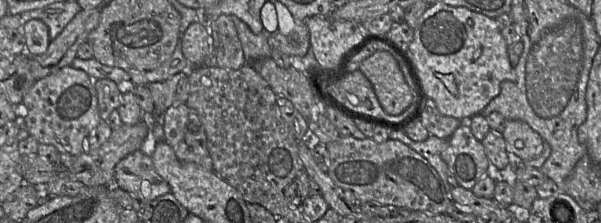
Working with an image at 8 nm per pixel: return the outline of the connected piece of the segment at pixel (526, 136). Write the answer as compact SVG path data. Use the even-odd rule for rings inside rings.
M507 120L502 135L506 150L514 161L527 161L536 157L544 143L542 137L521 120Z

